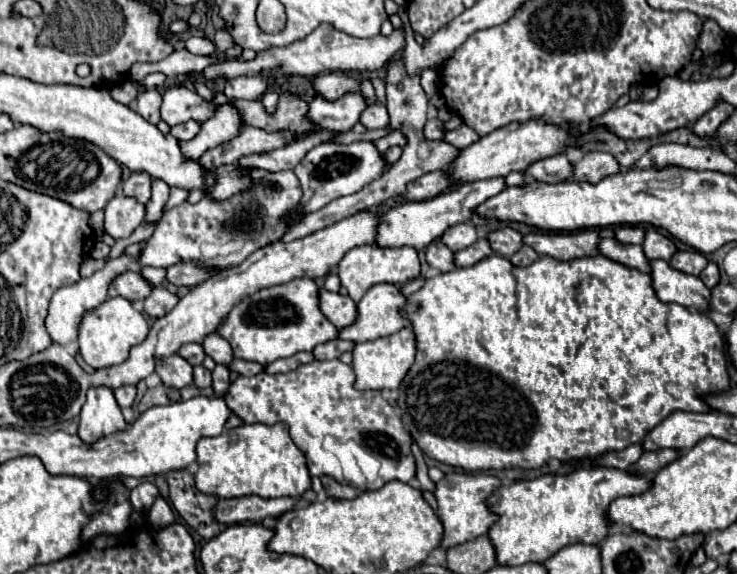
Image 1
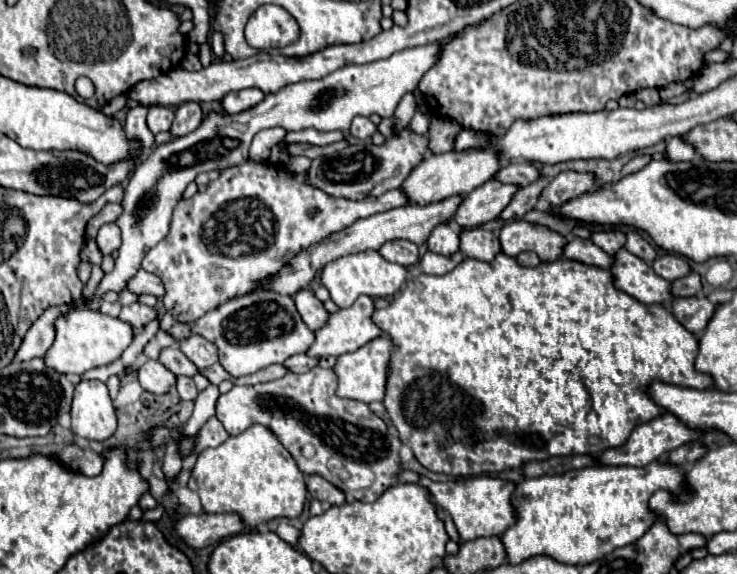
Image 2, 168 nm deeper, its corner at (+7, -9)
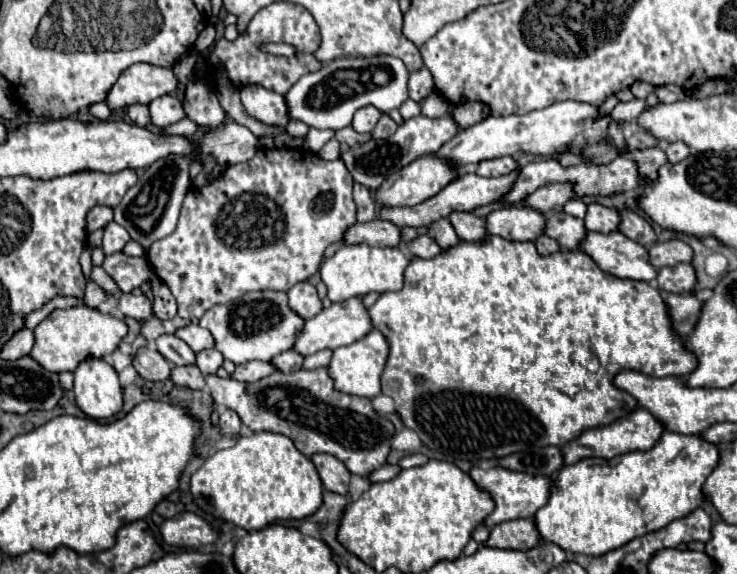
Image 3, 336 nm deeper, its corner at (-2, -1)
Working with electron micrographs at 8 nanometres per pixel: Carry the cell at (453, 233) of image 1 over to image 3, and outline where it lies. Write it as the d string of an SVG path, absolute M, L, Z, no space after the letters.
M437 220L437 224L433 224L433 240L441 246L441 248L451 248L455 244L459 244L459 238L453 230L453 226L449 224L449 220Z

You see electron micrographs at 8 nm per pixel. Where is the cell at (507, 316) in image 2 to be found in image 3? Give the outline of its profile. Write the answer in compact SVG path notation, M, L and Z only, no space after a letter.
M489 236L481 242L459 242L453 248L437 254L435 258L423 260L413 258L405 268L405 286L399 292L383 292L379 300L367 310L373 328L377 328L389 342L389 358L381 376L381 392L391 396L395 402L395 410L403 424L417 432L421 442L441 452L451 460L493 460L509 456L517 450L533 448L533 446L563 446L569 440L575 440L583 430L595 428L601 424L611 424L613 420L625 416L637 408L635 398L627 392L615 388L613 378L619 370L637 370L649 376L687 376L697 366L695 356L683 348L683 342L675 338L671 328L671 318L667 306L659 294L659 290L647 282L615 278L605 274L587 254L579 250L571 252L555 252L549 256L541 256L535 250L533 242L511 242L501 236Z

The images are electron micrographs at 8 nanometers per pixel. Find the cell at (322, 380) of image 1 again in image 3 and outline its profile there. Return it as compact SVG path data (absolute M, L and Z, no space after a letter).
M327 368L297 370L291 374L273 372L251 384L209 374L205 376L205 384L215 404L235 410L241 422L251 430L283 434L291 438L295 448L305 456L315 452L333 454L357 476L367 476L381 468L391 450L391 438L395 434L393 424L373 410L369 398L337 392Z

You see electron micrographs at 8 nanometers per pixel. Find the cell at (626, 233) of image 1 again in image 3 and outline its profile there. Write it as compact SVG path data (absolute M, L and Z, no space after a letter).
M593 202L587 206L587 214L585 214L583 222L585 222L587 230L609 234L609 232L617 230L617 226L619 226L619 212Z

